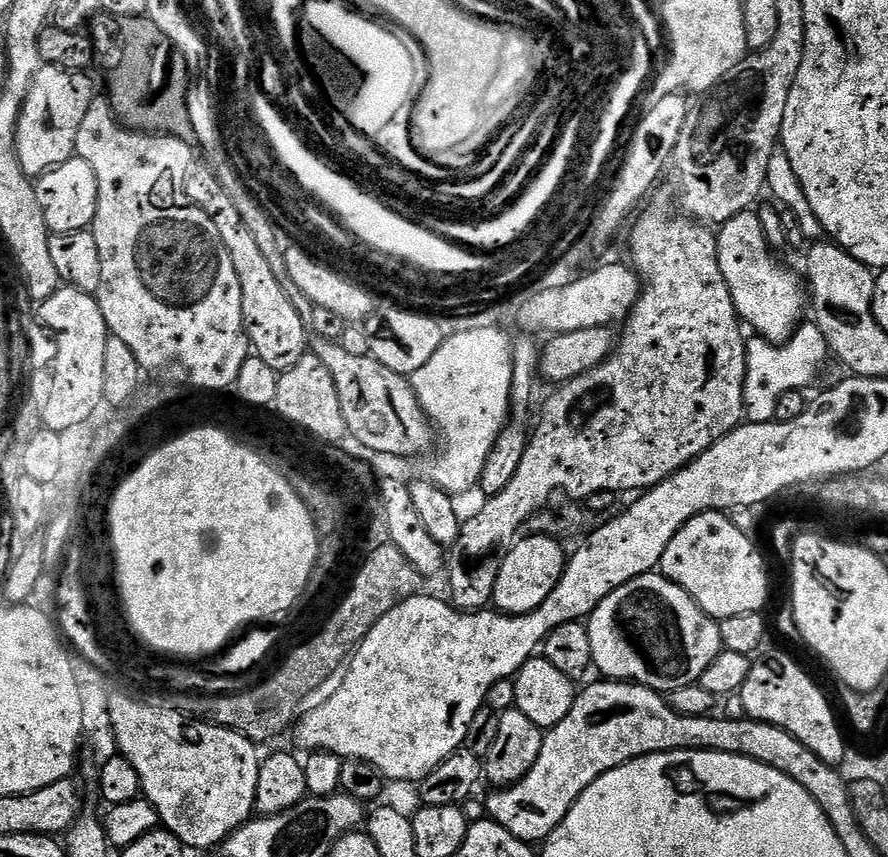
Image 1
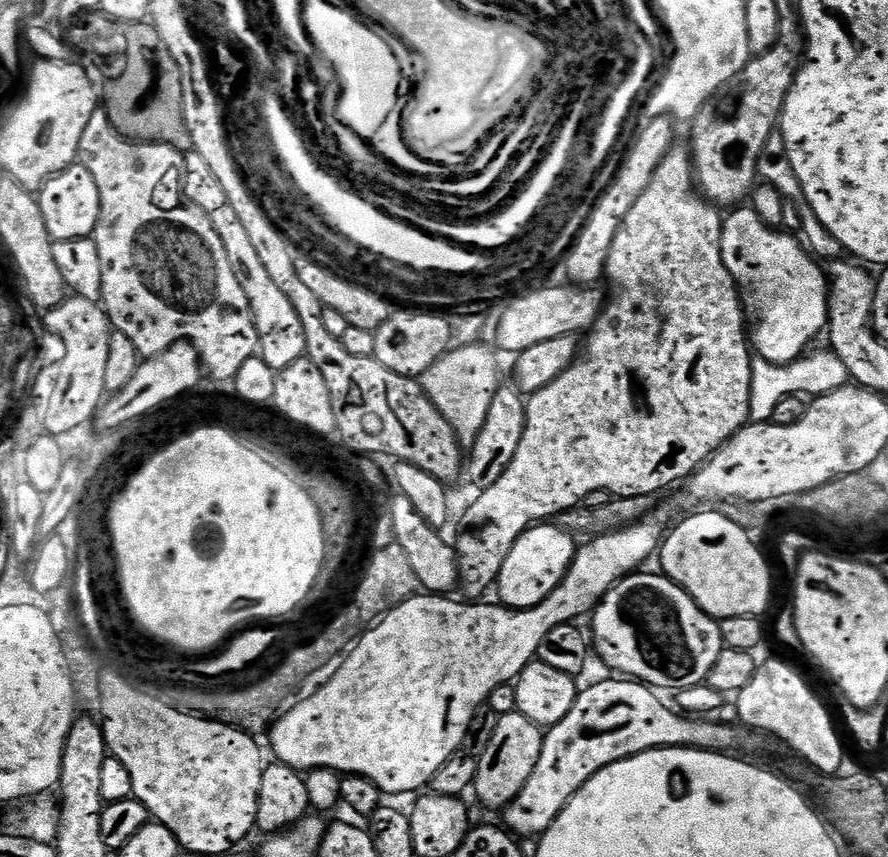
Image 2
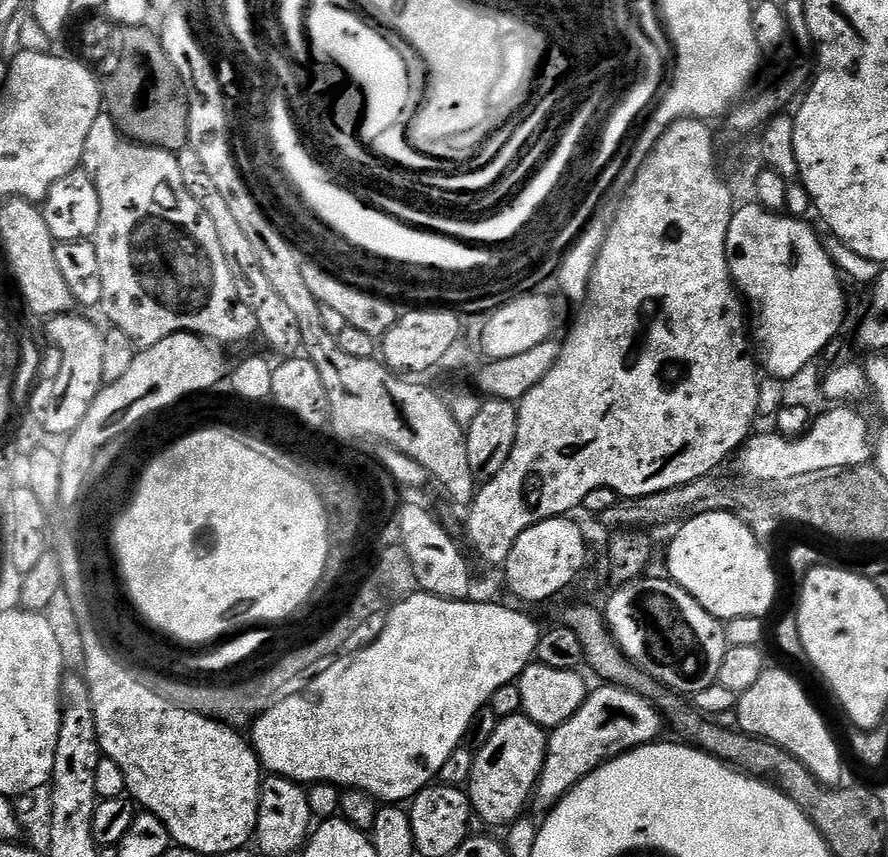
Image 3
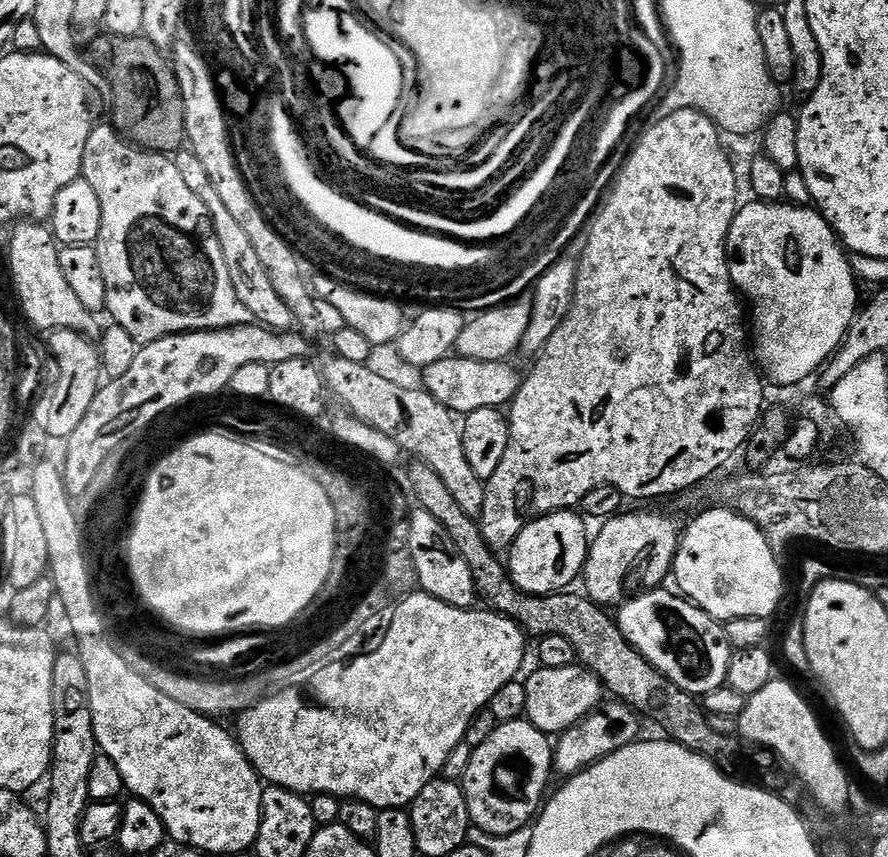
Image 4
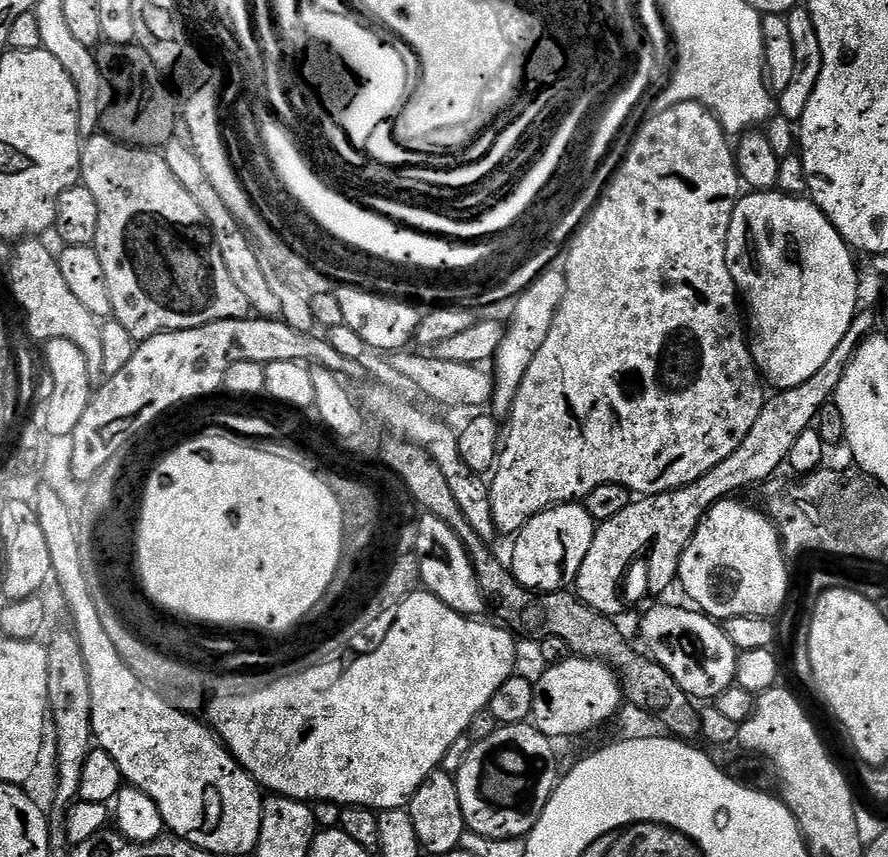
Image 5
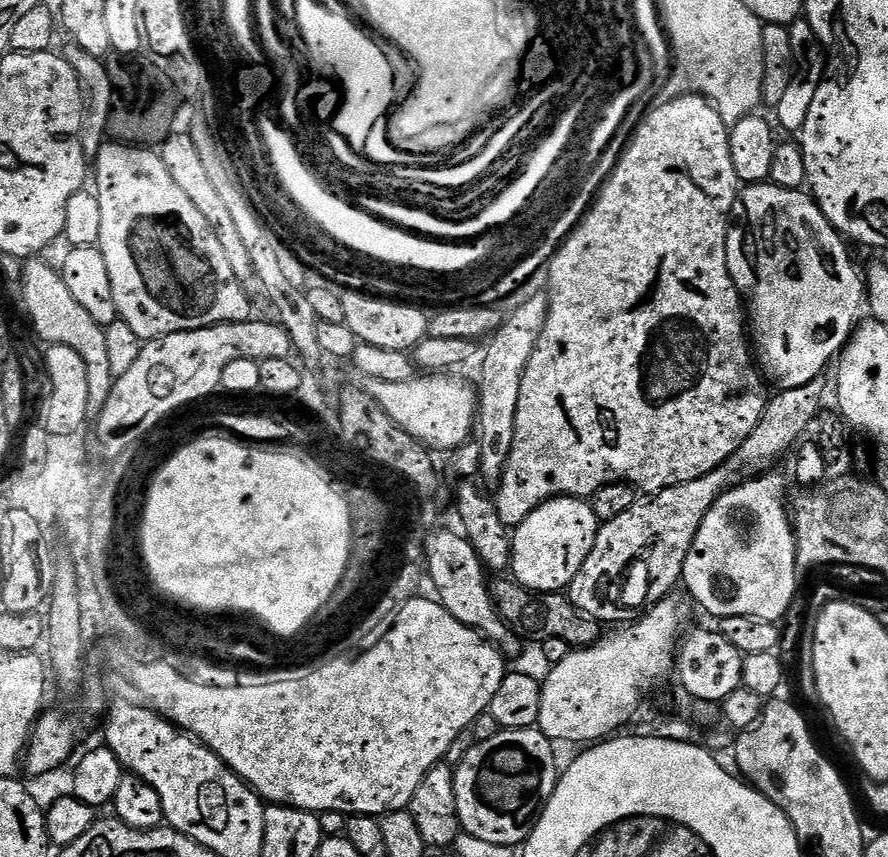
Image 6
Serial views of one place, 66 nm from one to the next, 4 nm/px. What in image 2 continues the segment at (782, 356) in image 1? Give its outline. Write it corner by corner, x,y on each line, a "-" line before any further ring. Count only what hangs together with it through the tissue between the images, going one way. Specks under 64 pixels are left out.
825,350
817,356
812,355
805,354
793,364
775,364
759,358
753,359
752,381
750,382
750,417
753,421
771,421
775,417
772,415
775,414
776,407
795,392
812,392
813,397
825,396
827,392
843,388
849,383
850,377
846,366
842,366
835,352

